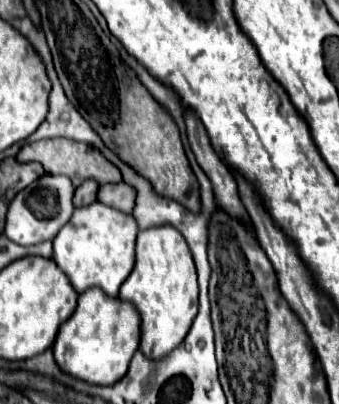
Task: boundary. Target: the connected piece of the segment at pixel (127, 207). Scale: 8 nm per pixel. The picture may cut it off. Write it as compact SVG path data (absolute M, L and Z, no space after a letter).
M111 183L111 185L99 187L97 201L121 213L131 213L133 211L133 189L125 183L115 183L115 185Z

